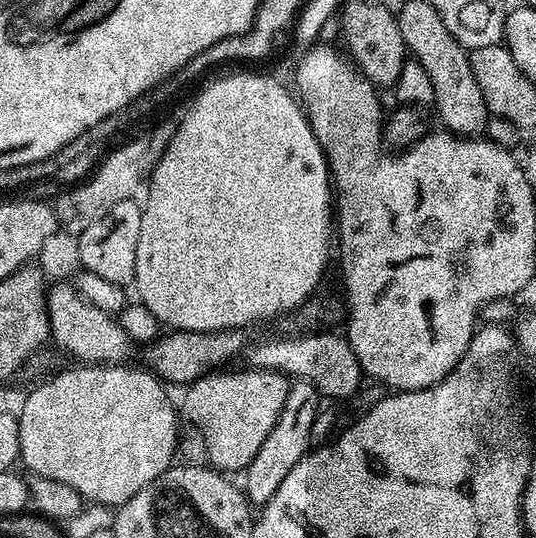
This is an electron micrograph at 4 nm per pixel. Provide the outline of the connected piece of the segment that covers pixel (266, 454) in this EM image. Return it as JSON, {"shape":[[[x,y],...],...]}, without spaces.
{"shape":[[[306,381],[292,382],[289,397],[285,397],[285,409],[281,409],[281,417],[277,417],[277,425],[273,425],[269,437],[265,437],[261,449],[257,449],[257,457],[247,466],[245,478],[247,487],[245,494],[252,504],[262,505],[277,493],[281,481],[285,481],[289,469],[301,461],[301,457],[312,450],[311,434],[313,433],[313,421],[321,408],[321,396],[312,383]]]}

